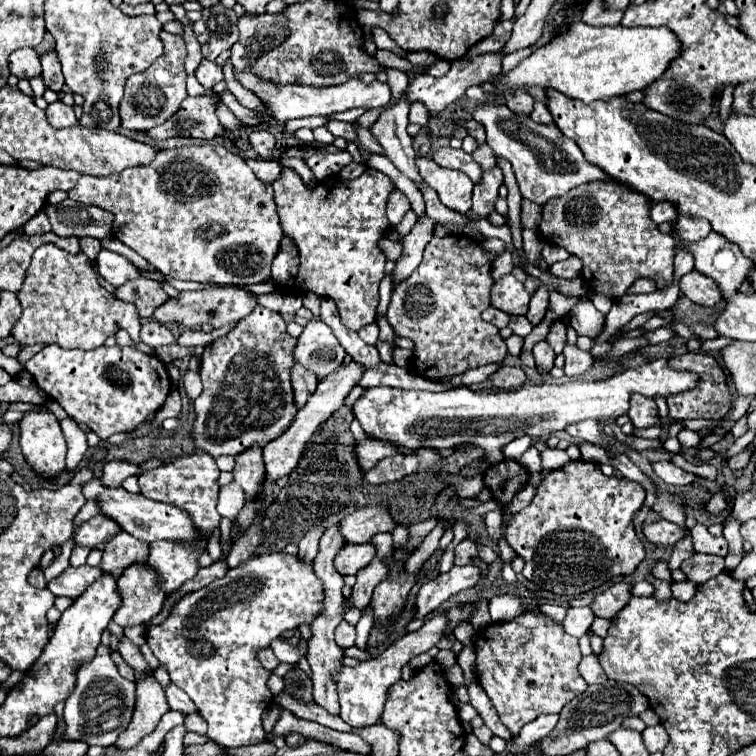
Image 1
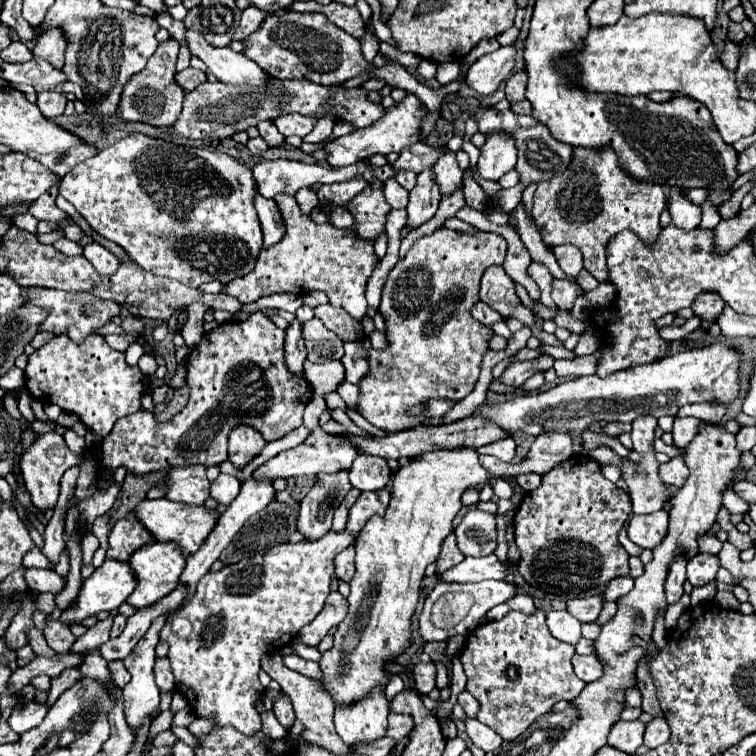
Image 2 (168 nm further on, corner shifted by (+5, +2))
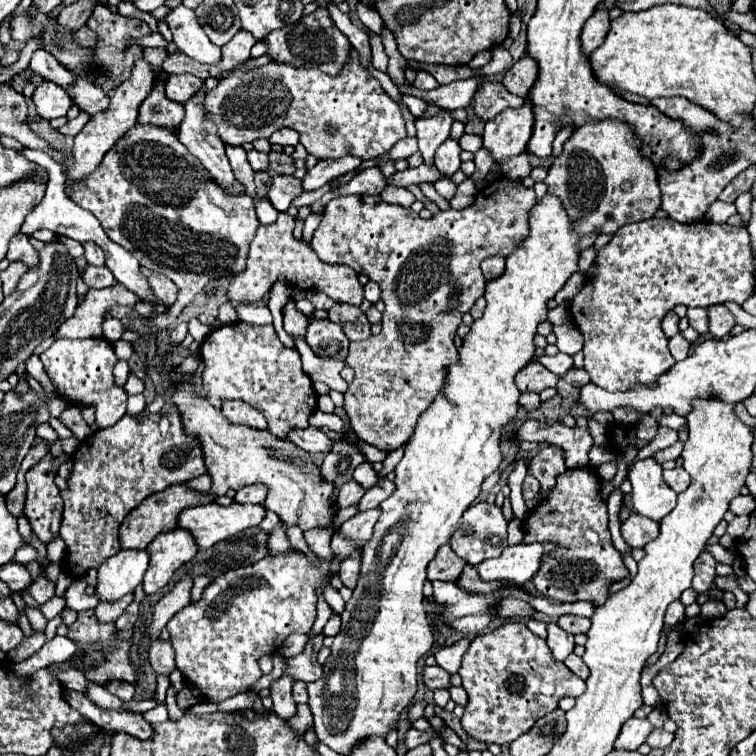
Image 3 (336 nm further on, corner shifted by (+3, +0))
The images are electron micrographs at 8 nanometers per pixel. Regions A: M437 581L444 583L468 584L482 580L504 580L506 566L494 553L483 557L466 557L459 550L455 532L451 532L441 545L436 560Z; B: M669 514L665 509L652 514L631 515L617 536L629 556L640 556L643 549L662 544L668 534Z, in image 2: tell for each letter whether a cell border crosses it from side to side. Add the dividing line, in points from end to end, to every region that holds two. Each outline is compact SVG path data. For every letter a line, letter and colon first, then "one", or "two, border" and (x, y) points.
A: two, border (465, 556), (459, 563), (437, 575)
B: two, border (626, 527), (626, 534), (642, 549)

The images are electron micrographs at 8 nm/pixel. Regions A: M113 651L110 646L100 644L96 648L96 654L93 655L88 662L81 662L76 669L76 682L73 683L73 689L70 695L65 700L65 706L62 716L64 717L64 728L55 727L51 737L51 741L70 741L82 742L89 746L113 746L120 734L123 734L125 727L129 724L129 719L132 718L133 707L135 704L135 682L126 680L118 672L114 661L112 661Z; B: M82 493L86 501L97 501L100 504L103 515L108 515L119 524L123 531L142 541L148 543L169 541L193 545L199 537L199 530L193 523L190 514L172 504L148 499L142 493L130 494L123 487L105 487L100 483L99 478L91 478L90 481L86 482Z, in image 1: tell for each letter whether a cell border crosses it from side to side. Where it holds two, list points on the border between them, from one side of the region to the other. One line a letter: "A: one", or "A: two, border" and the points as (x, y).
A: one
B: one

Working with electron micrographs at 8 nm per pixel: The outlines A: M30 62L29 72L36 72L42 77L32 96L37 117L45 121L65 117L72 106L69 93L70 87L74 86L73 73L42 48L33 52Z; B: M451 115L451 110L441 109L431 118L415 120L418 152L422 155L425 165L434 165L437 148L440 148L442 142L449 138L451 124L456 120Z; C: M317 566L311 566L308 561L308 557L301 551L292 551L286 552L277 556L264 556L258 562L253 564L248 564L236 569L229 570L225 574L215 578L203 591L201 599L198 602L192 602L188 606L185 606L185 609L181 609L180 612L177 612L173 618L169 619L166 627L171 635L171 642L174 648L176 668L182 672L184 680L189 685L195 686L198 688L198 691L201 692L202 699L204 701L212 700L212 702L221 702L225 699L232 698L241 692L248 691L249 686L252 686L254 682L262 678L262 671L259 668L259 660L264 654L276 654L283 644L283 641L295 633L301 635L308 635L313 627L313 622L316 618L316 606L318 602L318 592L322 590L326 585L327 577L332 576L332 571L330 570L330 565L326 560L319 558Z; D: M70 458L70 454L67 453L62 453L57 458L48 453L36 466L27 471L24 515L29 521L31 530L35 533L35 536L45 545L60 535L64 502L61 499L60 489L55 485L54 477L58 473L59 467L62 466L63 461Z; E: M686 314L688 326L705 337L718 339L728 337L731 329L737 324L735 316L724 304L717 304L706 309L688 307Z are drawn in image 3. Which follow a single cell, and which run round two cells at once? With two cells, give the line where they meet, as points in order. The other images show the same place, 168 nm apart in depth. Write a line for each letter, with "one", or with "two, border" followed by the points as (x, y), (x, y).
A: two, border (42, 79), (48, 78), (60, 85), (68, 93)
B: one
C: one
D: one
E: two, border (706, 308), (708, 322), (709, 335)

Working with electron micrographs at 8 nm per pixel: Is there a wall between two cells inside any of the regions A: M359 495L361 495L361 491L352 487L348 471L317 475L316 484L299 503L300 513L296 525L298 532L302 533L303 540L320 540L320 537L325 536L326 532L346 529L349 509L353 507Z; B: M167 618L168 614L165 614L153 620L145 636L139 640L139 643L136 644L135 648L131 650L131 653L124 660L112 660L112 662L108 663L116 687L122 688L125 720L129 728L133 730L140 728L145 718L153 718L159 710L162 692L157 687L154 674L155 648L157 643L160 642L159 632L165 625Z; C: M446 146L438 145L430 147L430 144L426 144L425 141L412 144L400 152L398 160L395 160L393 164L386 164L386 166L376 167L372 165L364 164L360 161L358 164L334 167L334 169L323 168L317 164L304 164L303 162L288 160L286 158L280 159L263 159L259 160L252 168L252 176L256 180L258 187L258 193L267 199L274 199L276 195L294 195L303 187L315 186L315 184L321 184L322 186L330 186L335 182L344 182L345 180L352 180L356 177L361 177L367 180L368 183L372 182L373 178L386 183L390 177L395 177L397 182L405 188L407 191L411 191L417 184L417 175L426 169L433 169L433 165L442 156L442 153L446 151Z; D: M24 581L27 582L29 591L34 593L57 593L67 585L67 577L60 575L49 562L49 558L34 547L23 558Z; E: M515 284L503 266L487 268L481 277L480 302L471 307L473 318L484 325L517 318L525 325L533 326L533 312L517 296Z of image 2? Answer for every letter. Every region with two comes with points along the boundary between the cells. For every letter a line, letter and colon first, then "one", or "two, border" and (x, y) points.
A: two, border (351, 486), (334, 510), (330, 530)
B: two, border (122, 660), (122, 664), (130, 676), (130, 680), (122, 689)
C: two, border (389, 164), (396, 170), (410, 170), (417, 174)
D: two, border (53, 569), (28, 567), (25, 570)
E: two, border (480, 301), (495, 309), (504, 318)

